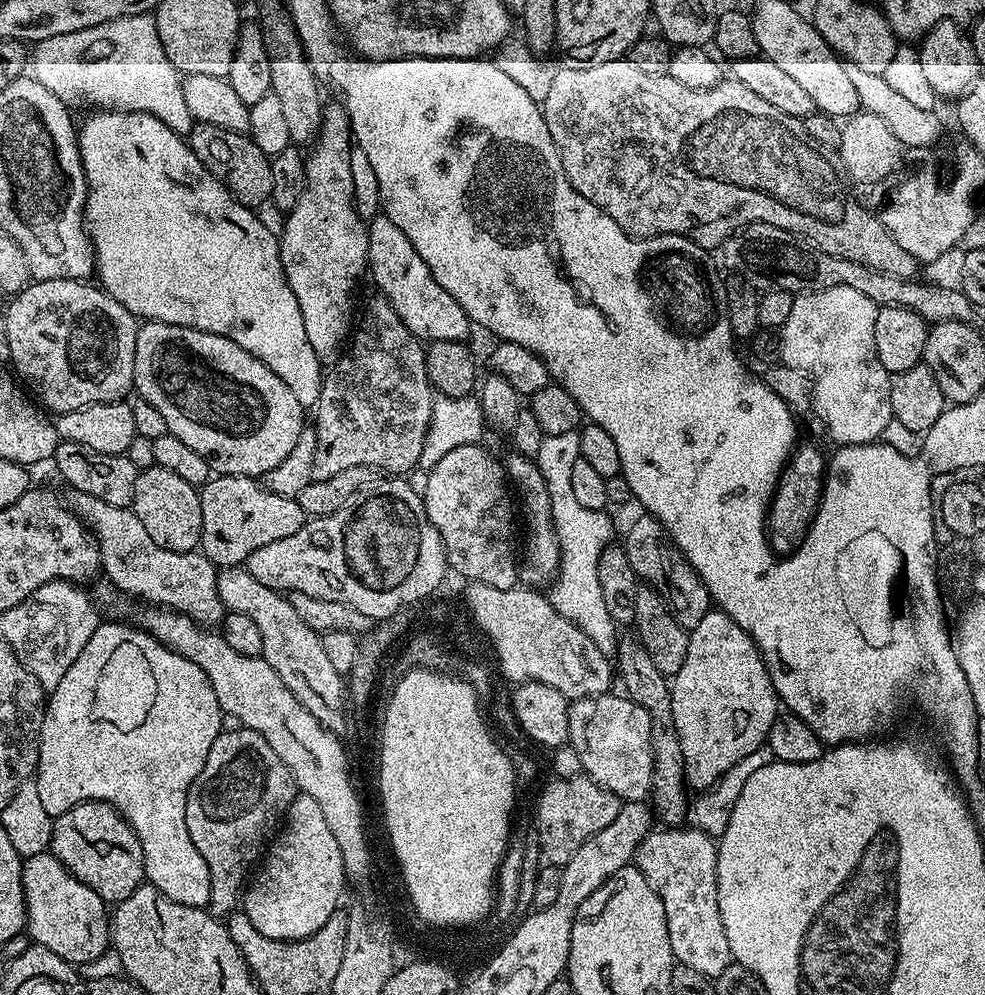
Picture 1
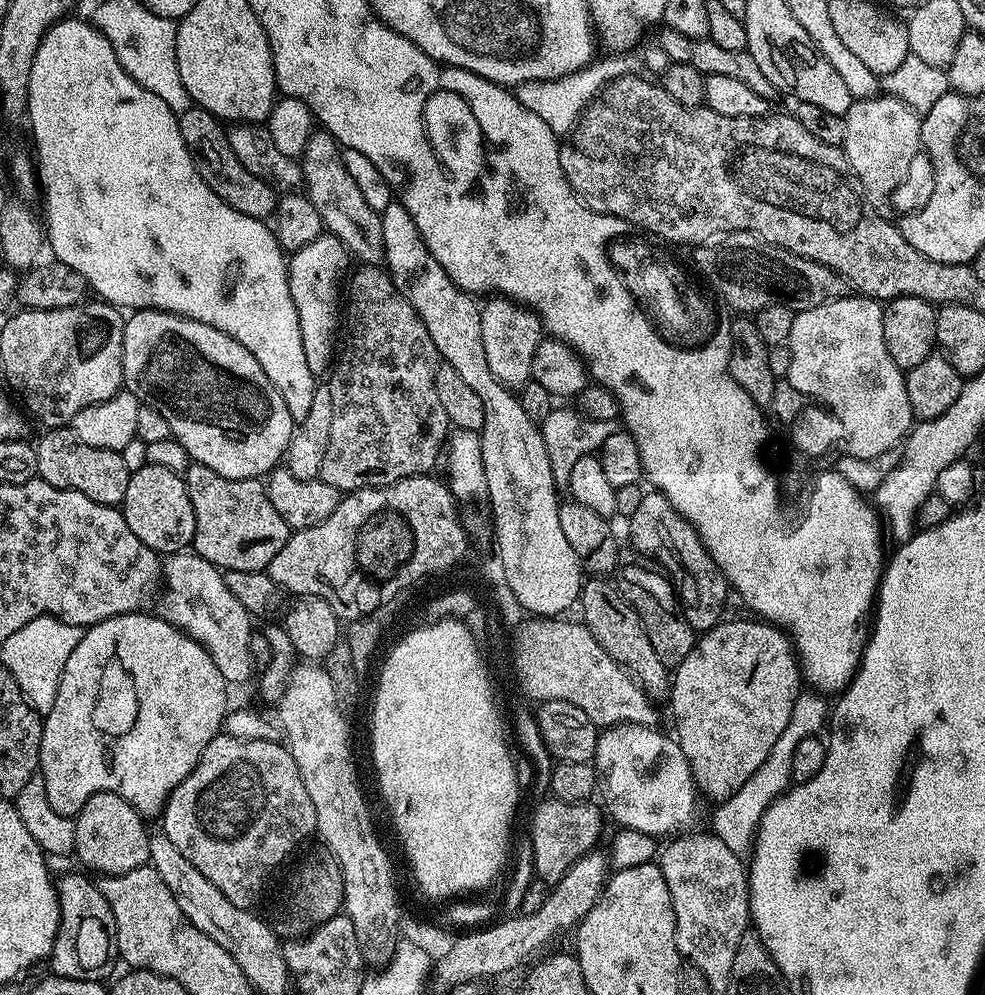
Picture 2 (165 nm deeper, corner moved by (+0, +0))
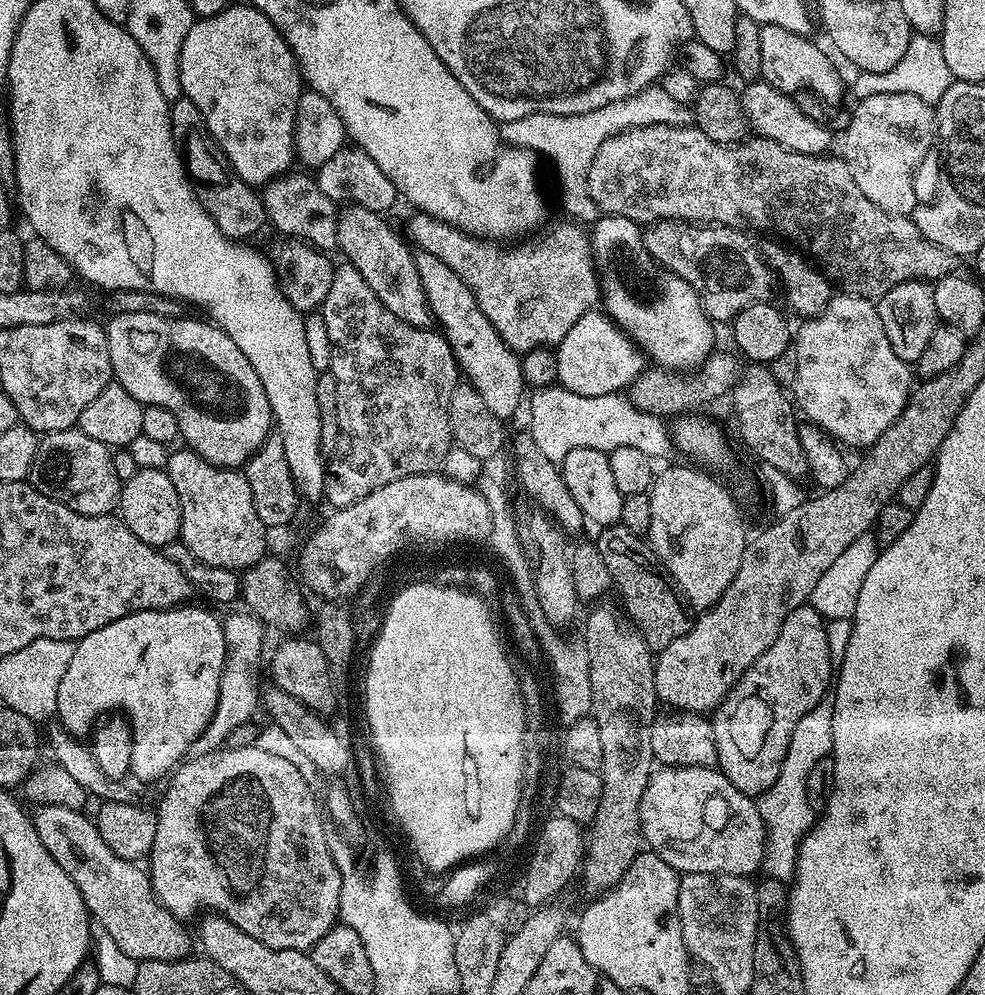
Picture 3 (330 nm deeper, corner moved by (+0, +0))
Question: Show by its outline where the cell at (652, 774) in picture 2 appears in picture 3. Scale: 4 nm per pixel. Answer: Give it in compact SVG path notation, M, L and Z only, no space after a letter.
M657 767L653 771L650 782L642 794L642 802L640 803L640 835L643 843L651 851L655 852L657 856L660 856L662 862L669 864L677 874L689 872L690 874L710 874L711 876L746 876L752 878L755 877L755 872L759 873L761 871L764 863L766 837L764 835L764 823L762 822L759 803L753 797L742 794L725 778L724 773L716 768Z

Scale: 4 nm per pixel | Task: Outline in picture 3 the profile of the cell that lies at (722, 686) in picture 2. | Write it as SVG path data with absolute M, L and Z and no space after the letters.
M809 603L791 612L786 622L782 622L782 630L774 646L770 646L770 650L766 650L762 658L755 660L744 671L740 681L728 691L728 696L720 703L719 708L711 713L719 771L742 794L758 798L763 792L770 790L770 786L774 786L784 765L794 726L798 726L798 721L810 714L810 710L814 710L814 706L818 706L824 696L829 695L830 685L834 680L834 662L830 658L830 646L826 646L827 629L825 618Z

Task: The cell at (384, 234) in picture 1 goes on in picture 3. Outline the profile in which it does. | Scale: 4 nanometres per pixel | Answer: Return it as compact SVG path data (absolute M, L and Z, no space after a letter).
M417 251L415 253L418 266L418 278L422 278L422 290L426 294L426 302L430 306L435 323L442 329L442 335L448 339L450 350L456 359L463 379L472 385L486 402L487 408L501 420L508 419L520 408L520 403L526 400L526 385L522 378L520 356L490 326L490 318L482 314L482 306L474 298L474 294L466 286L446 262L434 258L434 254Z

